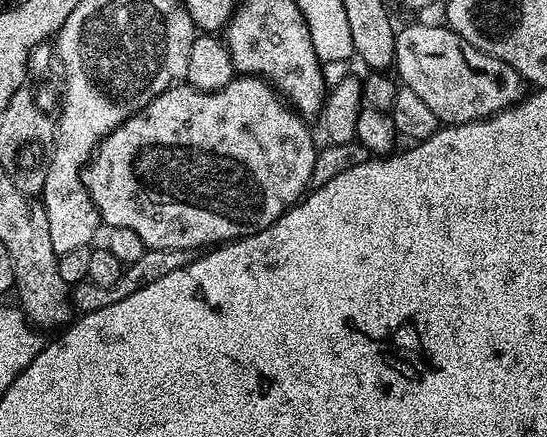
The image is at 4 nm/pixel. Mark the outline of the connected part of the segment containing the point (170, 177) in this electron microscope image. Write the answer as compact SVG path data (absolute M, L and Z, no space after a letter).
M235 76L223 88L218 90L197 90L188 84L174 84L159 95L151 104L147 104L137 114L131 115L119 128L115 128L104 138L89 159L84 171L85 187L89 199L95 204L102 223L112 229L130 229L139 236L142 244L150 250L175 251L181 249L213 248L218 244L235 242L246 238L248 234L258 234L275 224L291 206L297 205L310 189L313 165L318 147L313 147L313 134L309 131L310 123L302 118L272 86L263 78Z

